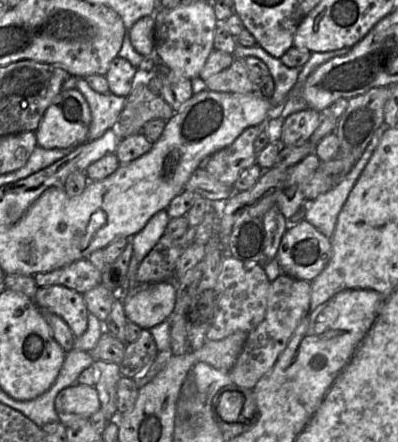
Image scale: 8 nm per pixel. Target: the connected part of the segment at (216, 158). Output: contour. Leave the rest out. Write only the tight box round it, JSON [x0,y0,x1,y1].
[206,126,263,187]

